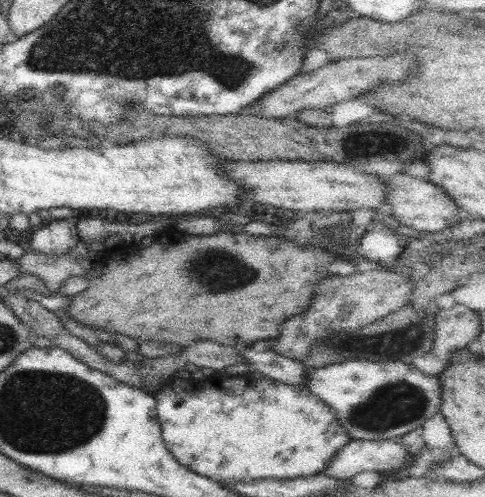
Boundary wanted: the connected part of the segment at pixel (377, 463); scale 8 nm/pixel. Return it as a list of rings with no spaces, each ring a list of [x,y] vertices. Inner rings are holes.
[[[352,439],[337,452],[321,474],[342,478],[344,481],[361,472],[374,471],[385,474],[390,470],[402,469],[412,459],[399,439]]]

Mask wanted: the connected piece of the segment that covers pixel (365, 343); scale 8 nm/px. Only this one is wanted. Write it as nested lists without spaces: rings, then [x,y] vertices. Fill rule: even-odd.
[[[409,303],[380,320],[375,320],[350,332],[341,330],[338,334],[330,335],[329,331],[325,338],[315,340],[315,344],[310,346],[309,355],[303,358],[302,362],[308,367],[323,367],[358,359],[371,360],[372,362],[386,362],[388,360],[394,362],[397,360],[412,364],[414,358],[422,358],[431,352],[435,337],[435,315],[416,310]]]

